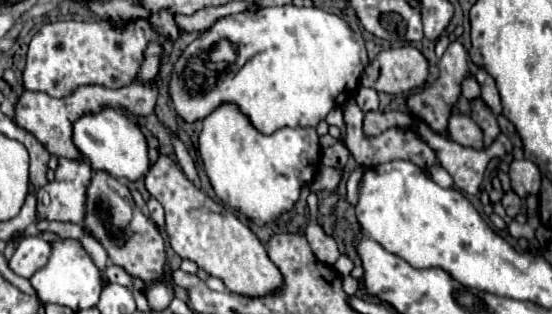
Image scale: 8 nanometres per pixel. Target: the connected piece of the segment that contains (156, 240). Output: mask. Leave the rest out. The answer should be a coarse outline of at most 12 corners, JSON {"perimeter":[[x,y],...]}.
{"perimeter":[[107,172],[87,186],[83,230],[143,282],[165,274],[165,242]]}

